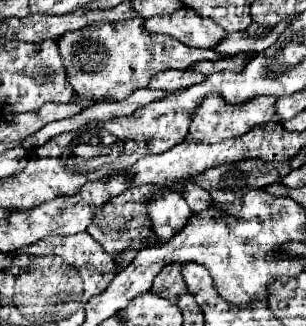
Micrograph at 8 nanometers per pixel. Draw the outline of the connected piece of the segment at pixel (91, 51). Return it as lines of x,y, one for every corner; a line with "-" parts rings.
130,17
118,23
100,21
98,25
88,25
86,29
70,31
60,37
66,79
76,95
94,103
104,99
122,101
136,89
146,87
152,75
164,69
190,69
196,61
218,61
224,57
212,49
190,49
180,41
174,41
174,37
148,33
142,23
142,17

